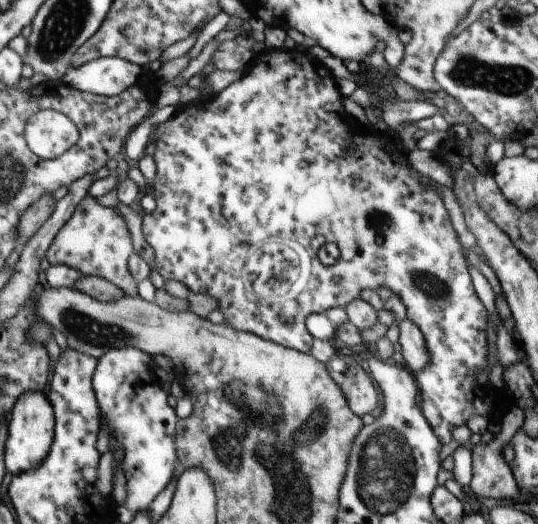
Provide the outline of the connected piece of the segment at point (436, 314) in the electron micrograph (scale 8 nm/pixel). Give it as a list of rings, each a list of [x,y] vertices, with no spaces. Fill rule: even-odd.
[[[264,47],[263,52],[255,51],[255,56],[252,59],[251,64],[248,66],[248,71],[239,78],[236,82],[233,82],[230,86],[227,86],[221,92],[214,94],[211,97],[199,102],[198,104],[193,104],[186,109],[179,109],[164,124],[159,124],[154,130],[153,139],[151,142],[155,143],[155,155],[152,157],[156,165],[156,178],[154,183],[151,184],[150,192],[152,193],[154,199],[157,201],[157,208],[151,212],[151,214],[144,214],[143,216],[143,236],[151,248],[156,251],[156,271],[161,274],[165,281],[176,280],[184,284],[189,288],[190,291],[195,293],[209,294],[218,304],[219,310],[225,315],[225,324],[231,326],[233,329],[239,331],[246,331],[260,338],[265,338],[271,340],[272,342],[278,343],[279,345],[285,346],[289,349],[297,350],[301,353],[309,353],[311,344],[313,343],[313,338],[307,334],[305,320],[314,313],[325,313],[332,307],[344,307],[351,301],[356,300],[360,297],[360,293],[364,289],[373,289],[378,287],[385,287],[393,292],[393,295],[399,297],[405,308],[407,309],[407,319],[410,319],[413,324],[417,326],[417,329],[422,333],[425,347],[428,350],[428,365],[424,367],[421,371],[415,371],[411,374],[414,376],[414,382],[418,387],[419,398],[421,398],[421,413],[423,417],[427,420],[429,426],[434,431],[437,439],[442,443],[449,443],[453,438],[451,431],[456,426],[467,425],[469,418],[475,415],[487,416],[487,408],[495,405],[500,406],[500,399],[502,394],[494,390],[491,385],[481,386],[478,384],[477,374],[479,370],[486,370],[488,367],[488,346],[486,338],[486,328],[487,328],[487,318],[488,312],[485,306],[479,300],[473,284],[472,279],[469,274],[468,264],[467,264],[467,250],[459,243],[454,229],[452,228],[449,215],[442,199],[439,197],[437,192],[433,187],[428,186],[428,184],[435,183],[428,177],[421,175],[417,170],[415,170],[408,161],[408,152],[405,152],[400,146],[400,143],[389,134],[389,132],[379,132],[374,126],[370,128],[363,128],[359,122],[354,121],[353,117],[349,116],[344,110],[344,97],[341,96],[339,90],[336,86],[336,80],[332,77],[332,74],[325,68],[324,62],[318,60],[309,51],[301,51],[298,48],[292,50],[286,50],[281,48],[279,51],[269,50]],[[387,220],[388,223],[385,228],[380,227],[377,223]],[[286,313],[290,315],[295,320],[293,324],[285,325],[281,322],[280,316]]]

